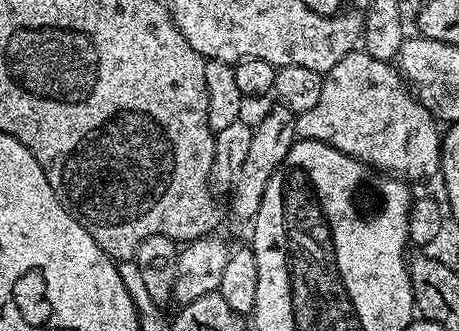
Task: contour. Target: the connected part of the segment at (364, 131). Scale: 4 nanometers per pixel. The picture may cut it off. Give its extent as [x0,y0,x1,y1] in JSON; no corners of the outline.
[294,51,442,183]

